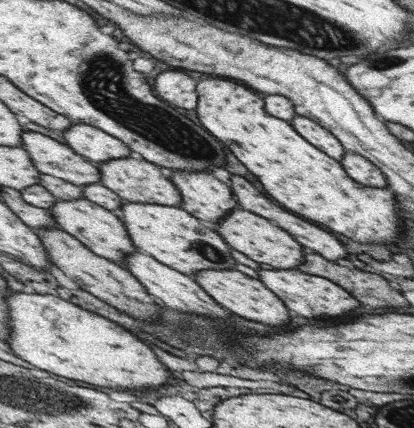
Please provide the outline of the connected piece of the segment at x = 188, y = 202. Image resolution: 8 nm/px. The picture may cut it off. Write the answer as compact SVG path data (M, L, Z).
M175 172L171 182L181 192L181 208L189 210L195 218L217 222L237 206L227 184L207 172Z

